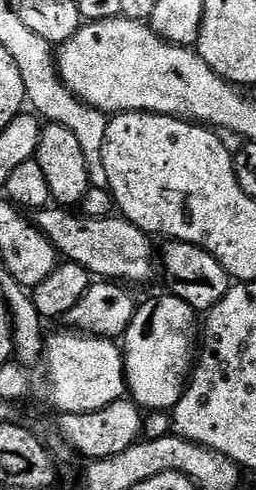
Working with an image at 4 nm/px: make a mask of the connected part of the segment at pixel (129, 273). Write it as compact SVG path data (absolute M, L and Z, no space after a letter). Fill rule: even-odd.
M51 205L44 211L33 212L32 215L34 226L42 230L44 237L48 237L48 241L52 241L52 245L63 260L88 269L91 276L102 281L125 281L127 284L142 283L145 279L152 278L154 271L156 275L156 247L154 251L153 245L150 244L153 243L151 236L147 235L146 232L121 217L110 219L112 217L95 217L85 213L73 215L74 213L73 210Z

